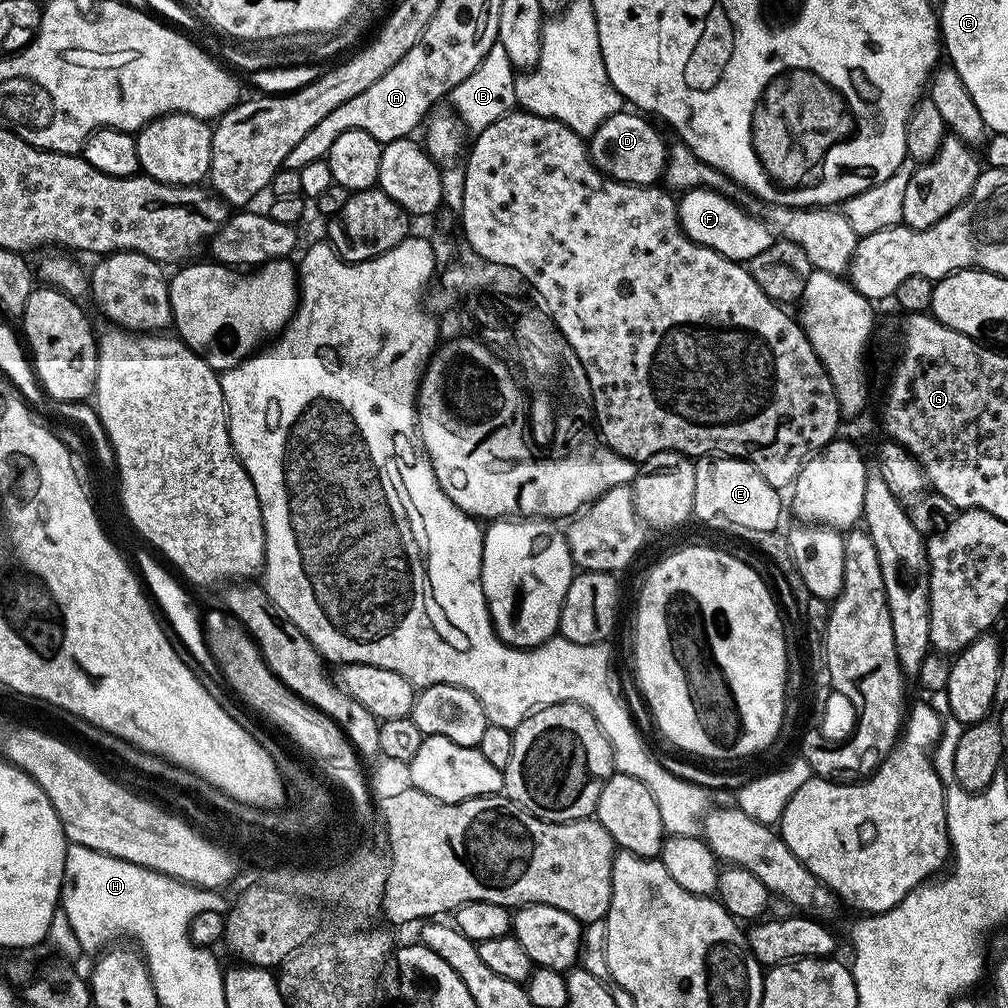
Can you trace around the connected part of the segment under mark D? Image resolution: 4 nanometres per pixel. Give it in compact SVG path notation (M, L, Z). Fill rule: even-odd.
M621 110L606 118L606 122L602 122L587 141L588 156L593 166L602 175L618 182L655 185L664 175L670 147L669 141L664 141L655 126L647 115L636 110Z

